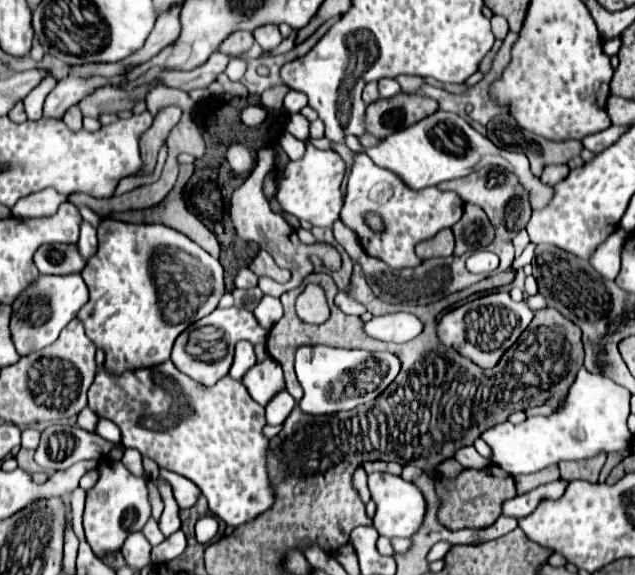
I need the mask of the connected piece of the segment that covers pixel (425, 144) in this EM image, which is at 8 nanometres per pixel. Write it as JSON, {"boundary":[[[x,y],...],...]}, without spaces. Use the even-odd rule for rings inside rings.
{"boundary":[[[438,109],[430,117],[424,117],[416,125],[410,125],[398,133],[392,133],[390,137],[386,137],[384,141],[368,149],[361,147],[358,139],[353,135],[347,135],[345,142],[352,151],[372,157],[372,161],[378,167],[384,167],[396,173],[410,189],[422,189],[422,187],[438,185],[454,177],[464,177],[466,173],[480,169],[482,165],[502,165],[508,171],[512,171],[518,177],[520,185],[530,193],[528,197],[530,197],[532,211],[544,209],[554,197],[554,189],[550,185],[544,185],[536,175],[532,175],[529,160],[524,153],[514,153],[514,151],[496,147],[488,137],[480,135],[474,127],[466,123],[466,119],[462,119],[456,113]]]}

